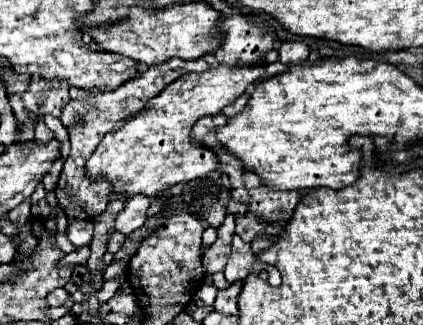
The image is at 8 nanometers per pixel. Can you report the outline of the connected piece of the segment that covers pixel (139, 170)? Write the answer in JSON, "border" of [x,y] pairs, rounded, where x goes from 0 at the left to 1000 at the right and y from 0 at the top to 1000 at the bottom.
{"border":[[[584,197],[584,203],[508,203],[470,228],[437,228],[418,252],[400,258],[385,289],[366,295],[362,308],[348,314],[348,326],[324,345],[310,363],[296,363],[272,382],[262,406],[248,412],[229,462],[215,474],[206,492],[206,535],[215,548],[248,542],[267,566],[272,597],[343,597],[352,609],[371,603],[376,591],[400,585],[414,566],[442,566],[461,548],[480,548],[485,535],[504,529],[518,517],[518,486],[508,468],[492,458],[489,449],[452,437],[452,394],[475,357],[508,357],[527,338],[527,326],[546,320],[556,302],[565,302],[579,283],[579,265],[622,246],[626,215],[617,209],[622,197]]]}

